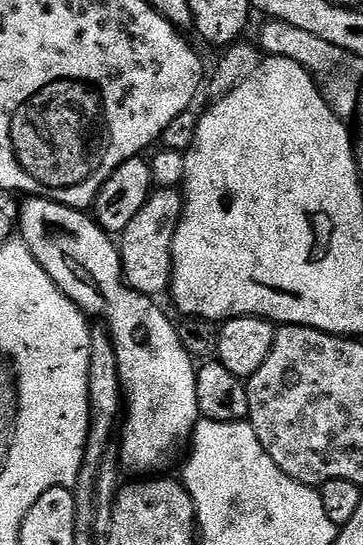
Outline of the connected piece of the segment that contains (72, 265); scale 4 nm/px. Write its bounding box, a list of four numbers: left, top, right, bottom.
[16,197,200,475]

